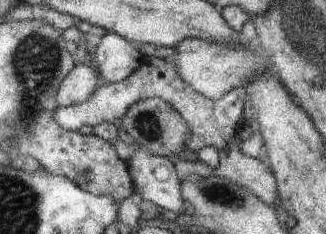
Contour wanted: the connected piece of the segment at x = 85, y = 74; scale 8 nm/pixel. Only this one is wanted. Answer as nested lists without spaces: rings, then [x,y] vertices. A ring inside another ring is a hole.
[[[78,64],[65,78],[53,96],[55,106],[70,107],[88,101],[97,89],[105,84],[97,66]]]

